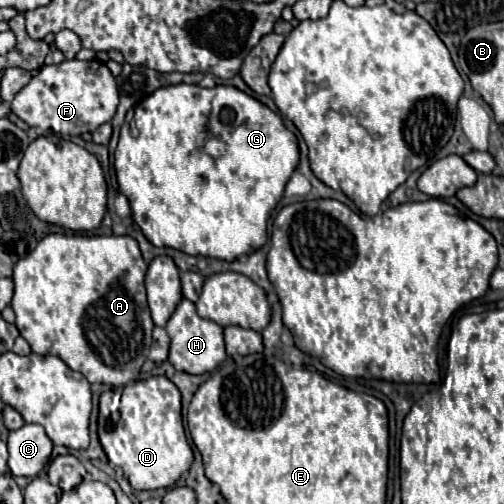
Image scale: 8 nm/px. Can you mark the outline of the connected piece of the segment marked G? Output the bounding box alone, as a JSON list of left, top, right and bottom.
[114,83,300,261]

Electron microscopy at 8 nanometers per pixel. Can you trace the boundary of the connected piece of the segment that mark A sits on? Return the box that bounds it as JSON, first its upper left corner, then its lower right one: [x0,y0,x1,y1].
[10,233,154,387]

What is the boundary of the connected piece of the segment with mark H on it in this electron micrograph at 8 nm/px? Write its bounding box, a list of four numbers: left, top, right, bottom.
[166,299,226,375]

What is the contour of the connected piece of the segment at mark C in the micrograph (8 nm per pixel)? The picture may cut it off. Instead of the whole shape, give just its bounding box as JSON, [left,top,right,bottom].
[8,423,52,477]

